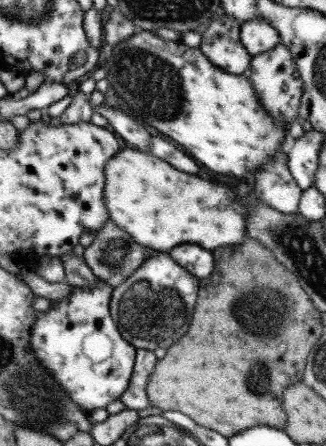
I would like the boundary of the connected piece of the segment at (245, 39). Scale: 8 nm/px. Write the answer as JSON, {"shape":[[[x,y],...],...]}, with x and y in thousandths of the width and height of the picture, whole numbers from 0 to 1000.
{"shape":[[[798,36],[742,49],[733,58],[736,99],[776,128],[782,121],[816,117],[853,101],[859,81],[819,47]]]}

